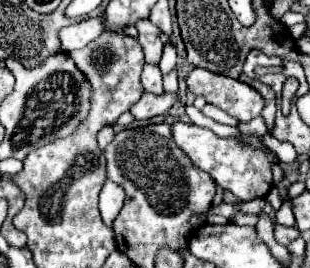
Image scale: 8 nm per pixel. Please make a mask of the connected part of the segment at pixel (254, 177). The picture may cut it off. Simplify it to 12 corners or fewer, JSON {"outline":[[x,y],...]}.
{"outline":[[263,117],[245,141],[191,123],[171,125],[189,159],[241,201],[265,197],[277,157]]}

